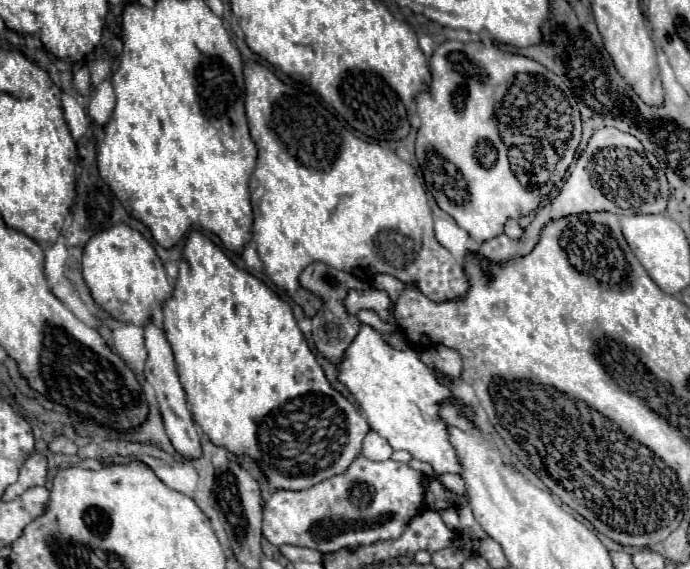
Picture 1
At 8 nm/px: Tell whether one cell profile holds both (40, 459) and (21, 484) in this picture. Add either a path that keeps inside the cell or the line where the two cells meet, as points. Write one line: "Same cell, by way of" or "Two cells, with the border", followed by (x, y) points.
Same cell, by way of (34, 473)

